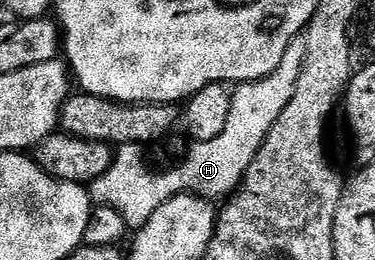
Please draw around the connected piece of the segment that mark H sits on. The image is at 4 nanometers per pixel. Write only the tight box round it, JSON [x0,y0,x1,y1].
[88,38,305,229]

